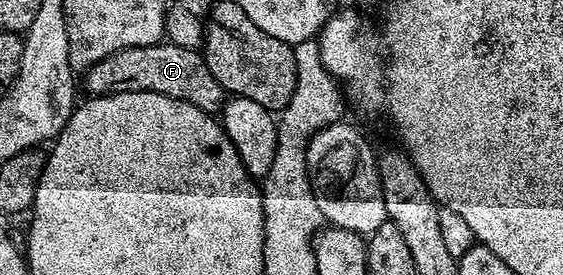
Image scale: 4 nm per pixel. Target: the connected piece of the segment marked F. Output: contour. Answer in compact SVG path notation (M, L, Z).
M169 43L117 49L109 57L103 57L98 63L94 63L83 74L82 85L94 97L126 91L150 91L158 95L170 95L174 99L194 103L194 107L213 115L223 110L226 100L226 90L220 86L218 79L214 79L214 75L210 75L203 52Z

